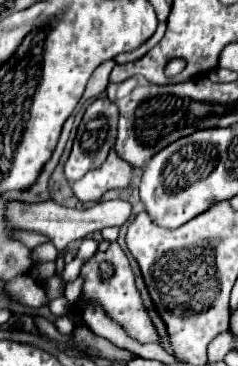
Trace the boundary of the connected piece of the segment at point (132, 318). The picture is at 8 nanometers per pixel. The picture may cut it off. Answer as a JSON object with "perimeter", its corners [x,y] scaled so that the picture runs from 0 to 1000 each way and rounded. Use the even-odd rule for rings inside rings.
{"perimeter":[[[479,658],[437,691],[403,691],[403,697],[345,730],[345,751],[353,751],[361,768],[353,768],[353,790],[345,790],[336,822],[328,822],[336,839],[345,839],[361,822],[420,822],[429,839],[445,844],[445,855],[454,855],[471,872],[487,872],[487,877],[538,904],[546,921],[563,921],[563,926],[588,932],[588,937],[622,937],[622,932],[664,937],[664,910],[647,904],[639,877],[630,877],[622,855],[613,855],[605,839],[597,839],[588,801],[580,801],[580,790],[571,790],[571,779],[563,779],[563,746],[555,746],[546,724],[538,724],[538,702],[521,697],[521,686],[504,680],[504,669],[496,669],[487,658]],[[429,708],[479,730],[479,751],[471,751],[454,768],[429,768],[429,740],[420,740],[420,730],[403,730],[403,713],[429,713]]]}

